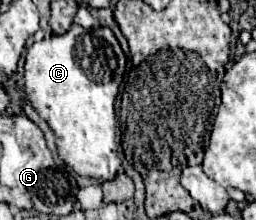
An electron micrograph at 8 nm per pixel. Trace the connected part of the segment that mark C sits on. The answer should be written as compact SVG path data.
M72 24L72 28L62 34L62 36L50 36L50 38L44 38L40 42L34 42L30 46L30 50L26 52L26 60L24 65L24 92L30 104L32 104L34 110L38 112L40 118L44 118L48 122L48 126L52 128L54 136L56 136L56 146L58 146L58 156L62 158L64 164L68 164L76 174L80 176L90 176L90 178L96 178L98 182L106 182L106 180L114 180L116 178L116 172L120 168L120 157L118 156L117 144L114 142L114 136L116 136L116 110L114 110L114 104L116 104L116 97L118 96L118 88L120 88L120 82L122 82L122 76L124 76L124 66L126 66L126 56L116 40L116 36L112 34L110 28L106 26L98 26L94 30L82 30L82 26L78 24Z

